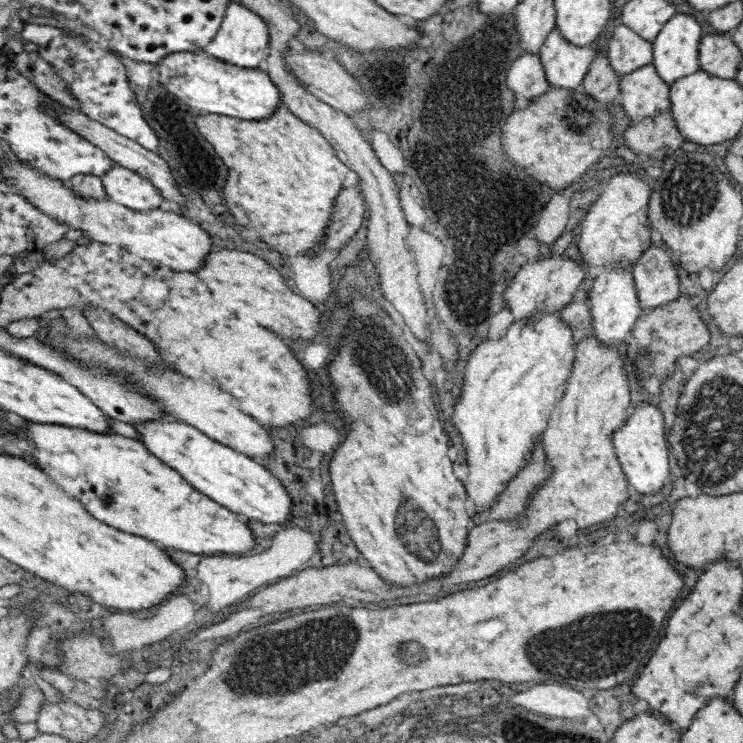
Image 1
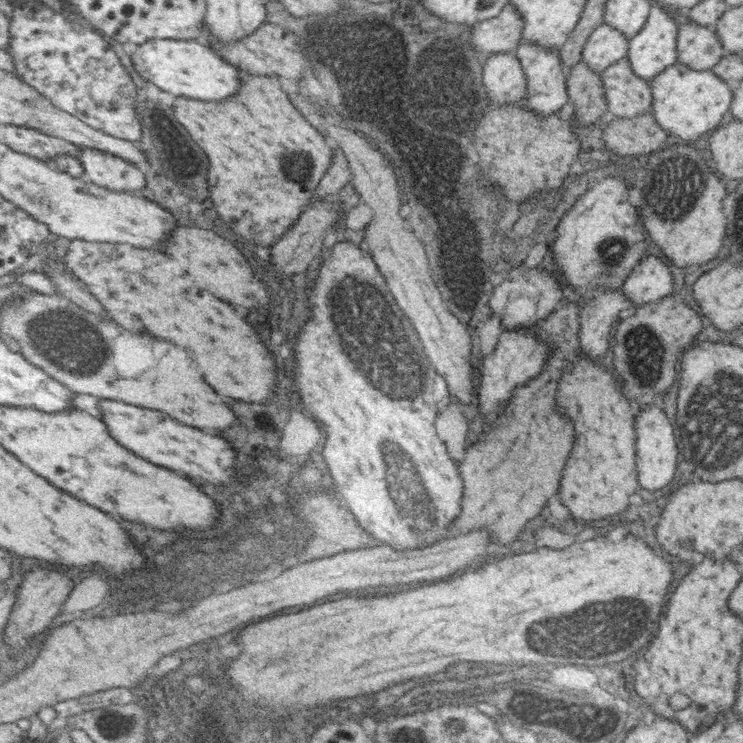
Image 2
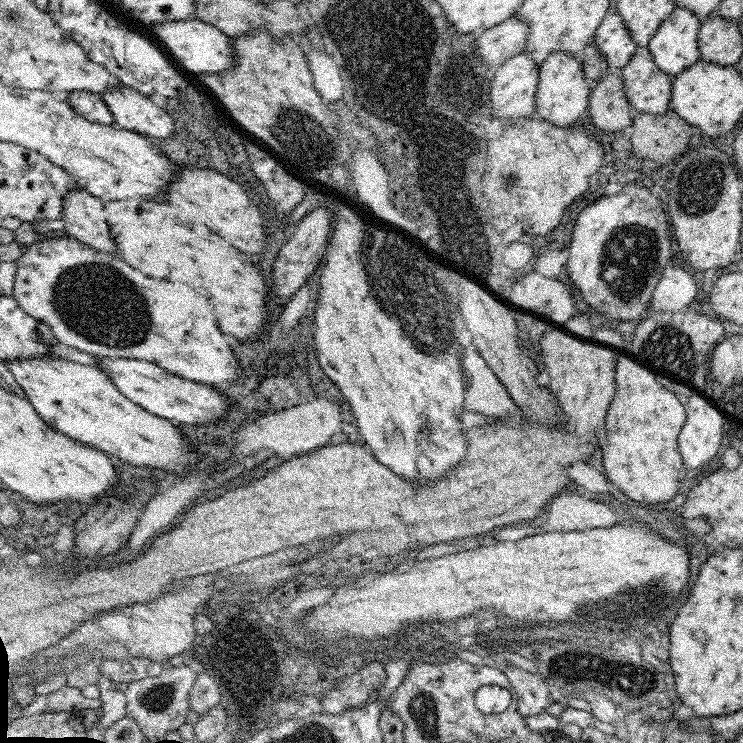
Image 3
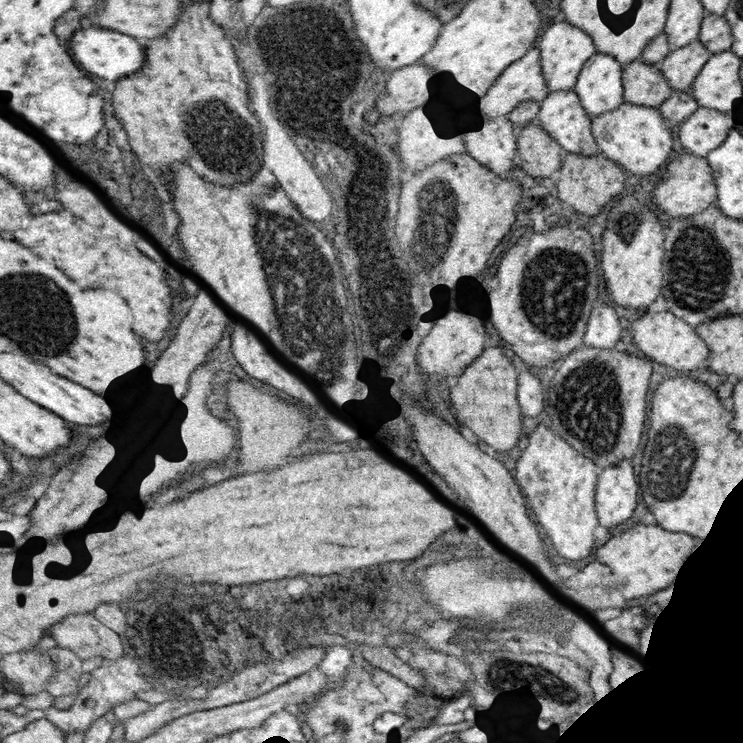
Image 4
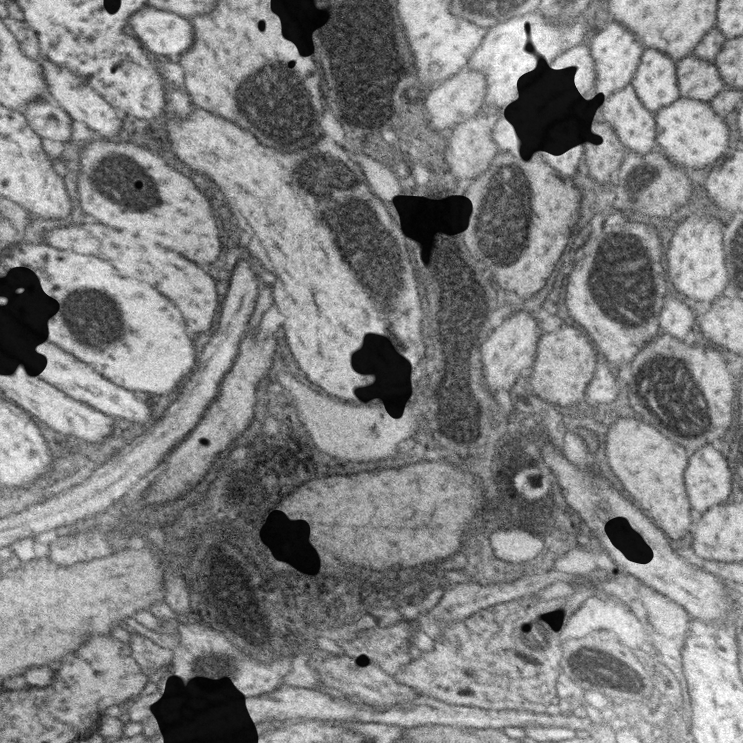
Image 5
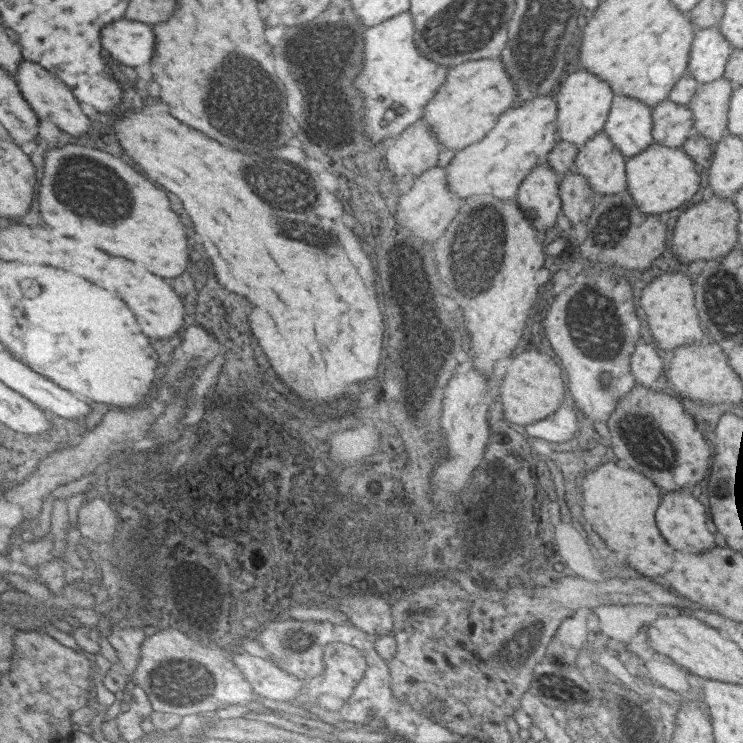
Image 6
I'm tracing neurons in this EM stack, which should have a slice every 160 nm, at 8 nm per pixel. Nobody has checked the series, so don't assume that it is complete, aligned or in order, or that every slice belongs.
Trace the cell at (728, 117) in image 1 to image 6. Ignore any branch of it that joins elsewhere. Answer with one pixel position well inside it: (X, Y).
(661, 180)

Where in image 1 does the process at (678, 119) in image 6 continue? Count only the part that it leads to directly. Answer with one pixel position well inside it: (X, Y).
(718, 57)

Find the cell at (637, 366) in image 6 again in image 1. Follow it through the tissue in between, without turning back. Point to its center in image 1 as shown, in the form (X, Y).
(656, 279)

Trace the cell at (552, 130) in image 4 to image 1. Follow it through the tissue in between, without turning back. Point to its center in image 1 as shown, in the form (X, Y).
(644, 95)

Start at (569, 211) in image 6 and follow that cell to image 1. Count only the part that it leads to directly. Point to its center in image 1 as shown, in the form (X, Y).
(601, 83)

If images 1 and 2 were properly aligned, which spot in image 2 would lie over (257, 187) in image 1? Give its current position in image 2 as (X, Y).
(249, 178)

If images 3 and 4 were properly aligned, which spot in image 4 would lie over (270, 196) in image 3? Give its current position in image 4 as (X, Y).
(182, 240)

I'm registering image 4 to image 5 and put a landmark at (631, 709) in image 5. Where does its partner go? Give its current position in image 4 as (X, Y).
(556, 714)

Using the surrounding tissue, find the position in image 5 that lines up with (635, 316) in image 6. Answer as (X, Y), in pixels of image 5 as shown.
(661, 286)

